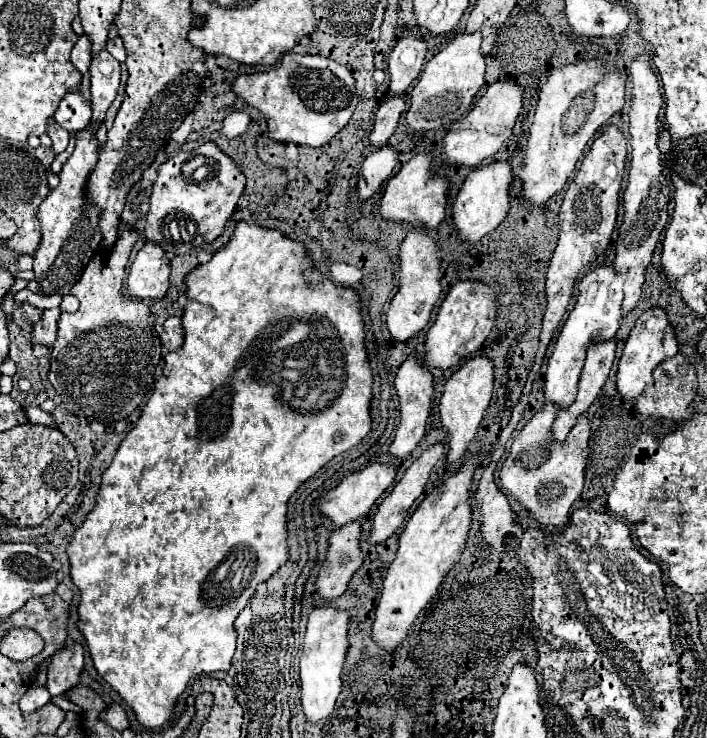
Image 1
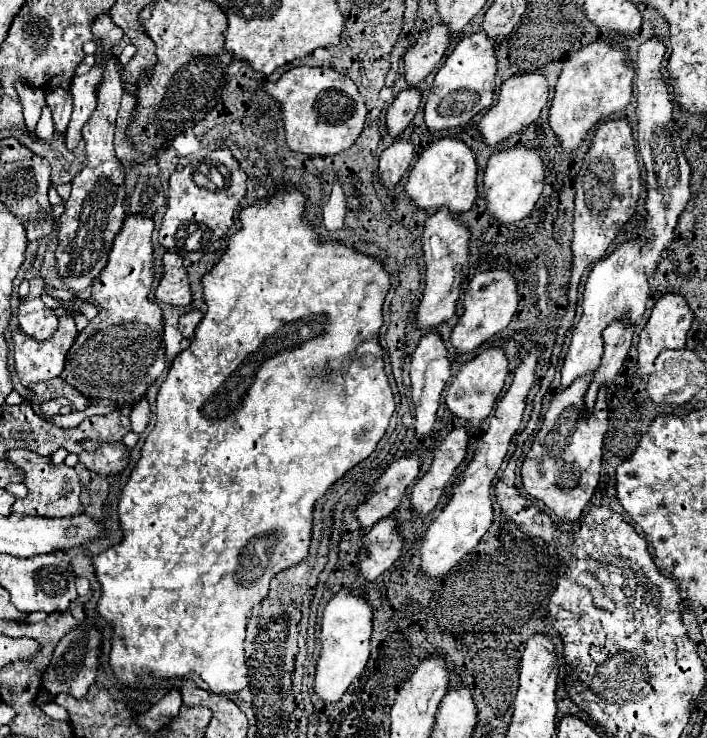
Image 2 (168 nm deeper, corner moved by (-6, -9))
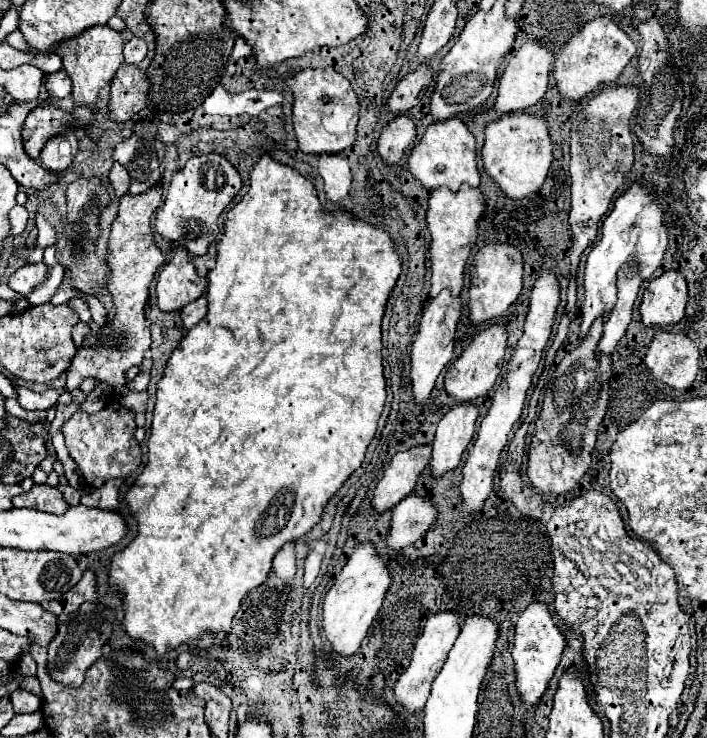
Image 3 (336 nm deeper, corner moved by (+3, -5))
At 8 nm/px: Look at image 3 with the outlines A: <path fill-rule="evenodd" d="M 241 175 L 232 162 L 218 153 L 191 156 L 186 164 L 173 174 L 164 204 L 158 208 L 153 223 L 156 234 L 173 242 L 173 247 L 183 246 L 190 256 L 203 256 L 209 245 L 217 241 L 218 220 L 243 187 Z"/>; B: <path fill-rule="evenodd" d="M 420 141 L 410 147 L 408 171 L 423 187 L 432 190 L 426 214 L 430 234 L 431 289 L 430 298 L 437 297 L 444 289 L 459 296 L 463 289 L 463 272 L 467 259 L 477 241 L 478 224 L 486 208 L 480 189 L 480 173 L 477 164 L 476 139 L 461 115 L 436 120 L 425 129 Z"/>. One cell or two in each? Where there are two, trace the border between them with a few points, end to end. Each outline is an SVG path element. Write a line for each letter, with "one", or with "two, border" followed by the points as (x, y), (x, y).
A: one
B: two, border (477, 187), (463, 182), (455, 190), (446, 185), (441, 185), (432, 190)

